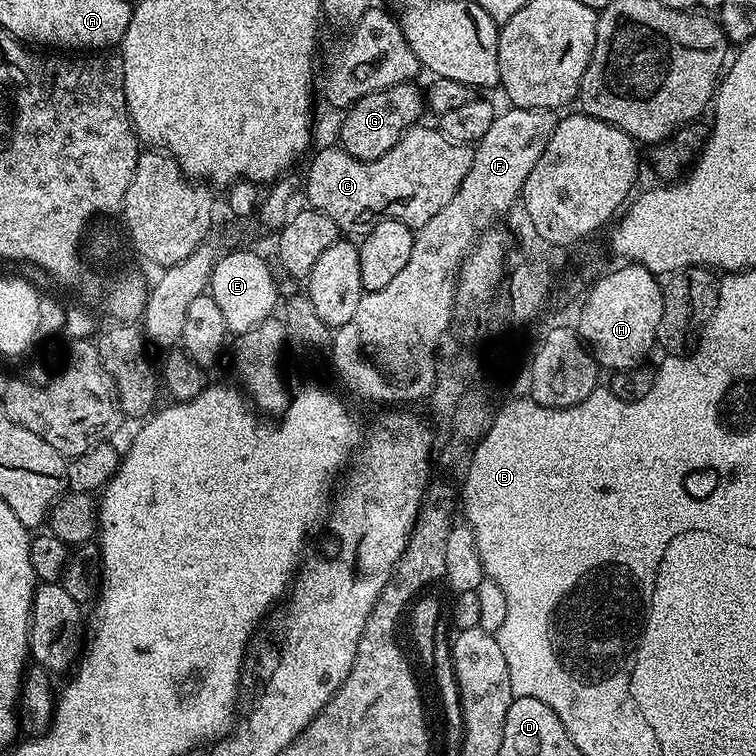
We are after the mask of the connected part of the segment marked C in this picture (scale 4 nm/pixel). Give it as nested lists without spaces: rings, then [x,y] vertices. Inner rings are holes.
[[[424,127],[409,128],[382,158],[373,160],[354,158],[339,146],[322,149],[313,158],[304,182],[307,207],[326,214],[341,233],[356,238],[383,220],[397,220],[413,229],[430,222],[462,186],[462,178],[472,165],[472,154],[465,145],[447,140],[439,127]]]

